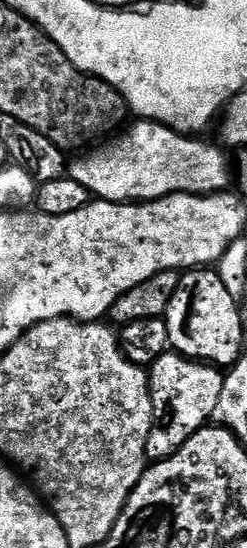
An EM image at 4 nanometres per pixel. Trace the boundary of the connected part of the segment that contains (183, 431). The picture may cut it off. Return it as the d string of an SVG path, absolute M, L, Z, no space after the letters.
M167 351L156 359L154 365L149 366L150 394L152 395L152 407L154 408L154 426L148 435L148 447L146 448L146 460L153 463L163 461L172 456L196 431L207 428L208 422L213 418L216 411L216 403L220 403L220 391L224 380L224 373L221 368L209 363L192 361L189 357L183 357L180 353Z

